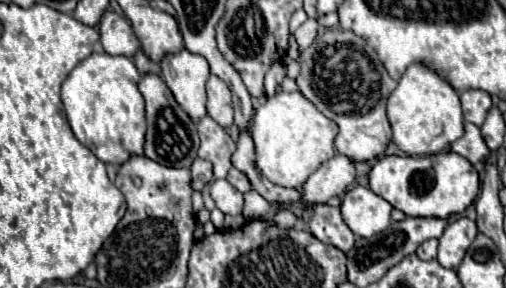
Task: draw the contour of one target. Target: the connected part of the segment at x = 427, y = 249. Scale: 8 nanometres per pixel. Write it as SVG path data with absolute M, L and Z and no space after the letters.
M432 238L432 240L426 240L426 242L422 242L420 246L418 246L418 250L416 250L416 256L420 258L420 260L434 260L436 258L436 248L438 248L438 242Z

